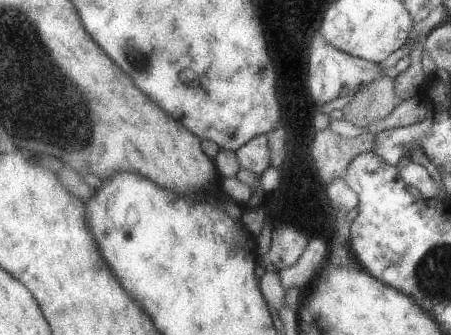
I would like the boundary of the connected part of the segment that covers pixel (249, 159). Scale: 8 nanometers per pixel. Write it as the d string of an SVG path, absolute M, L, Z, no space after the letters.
M269 134L257 135L235 152L241 167L256 173L258 176L271 166Z

